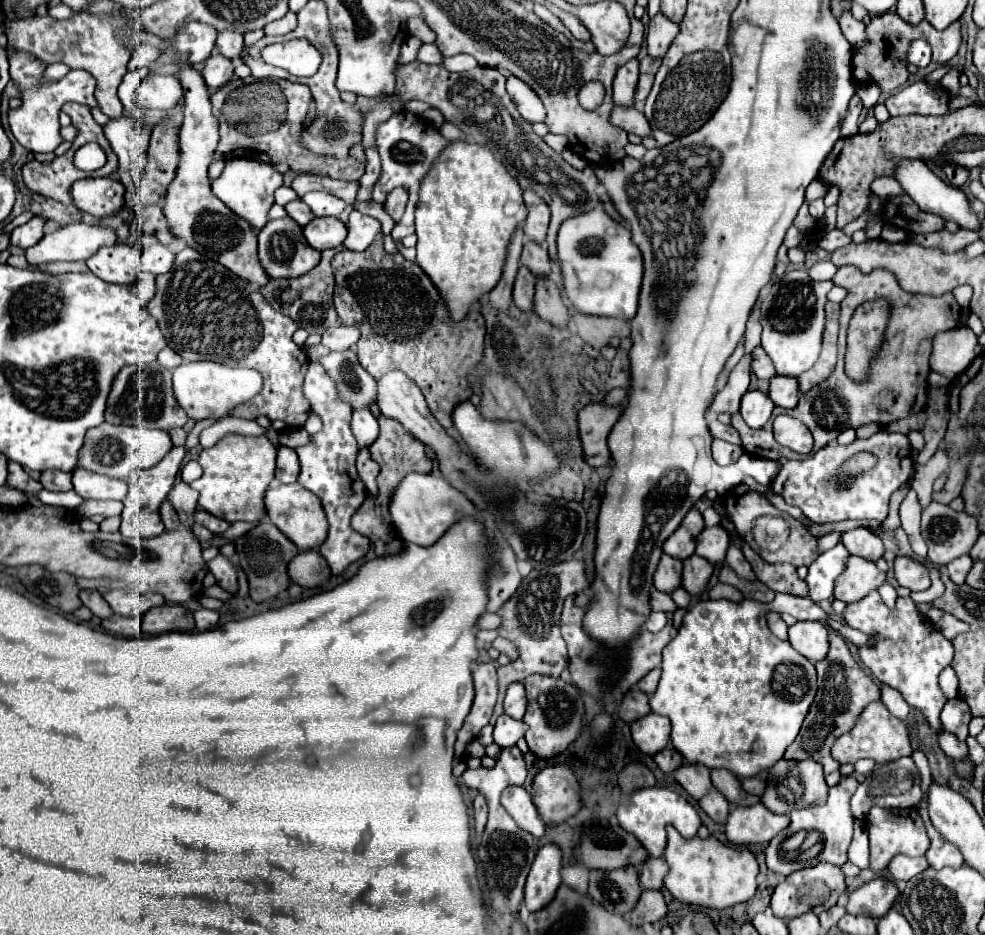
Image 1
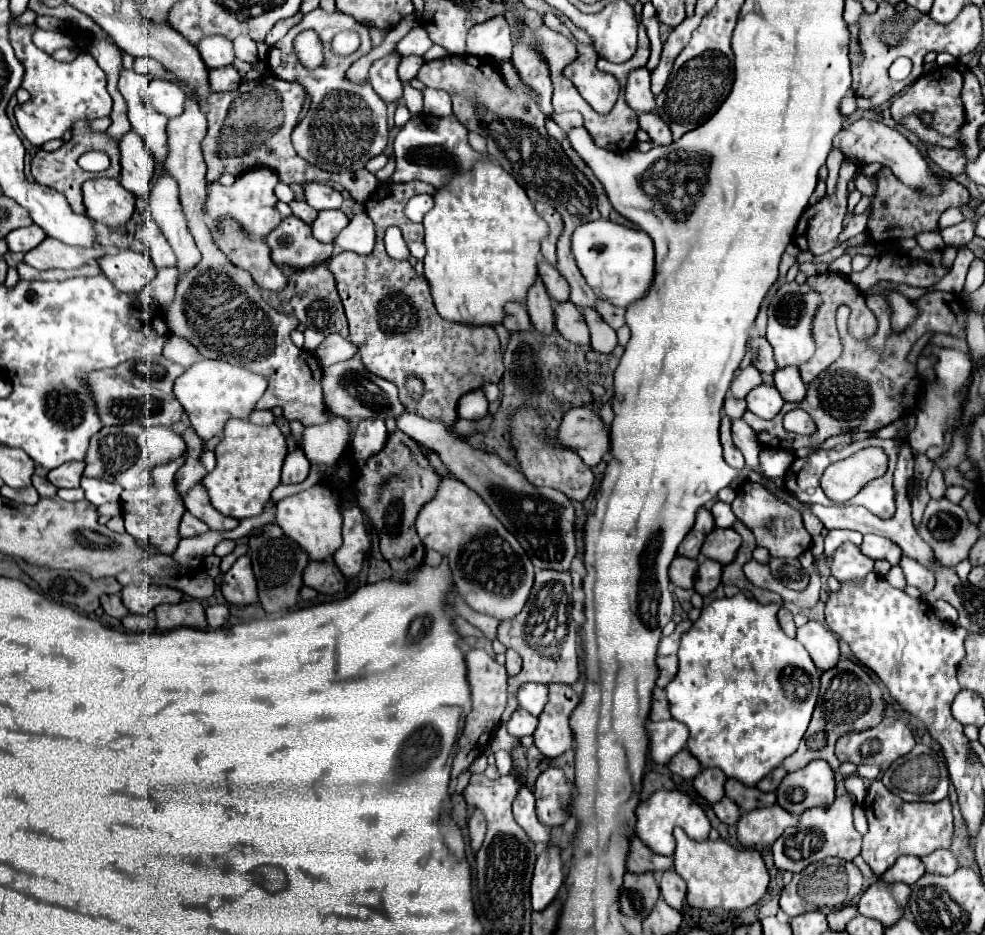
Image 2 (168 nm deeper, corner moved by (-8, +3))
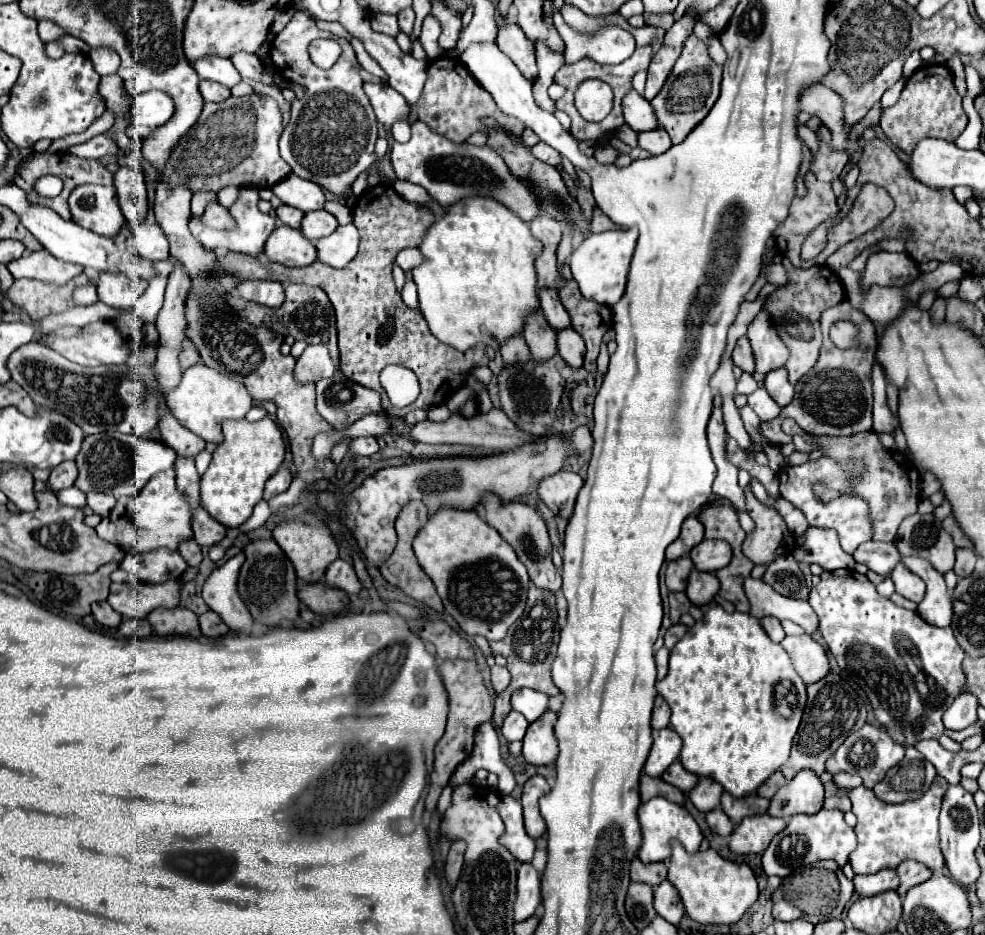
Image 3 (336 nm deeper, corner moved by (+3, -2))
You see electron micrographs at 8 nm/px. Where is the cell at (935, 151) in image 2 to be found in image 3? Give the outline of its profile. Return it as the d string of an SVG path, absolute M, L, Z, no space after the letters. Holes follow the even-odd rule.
M927 63L917 69L905 83L899 101L881 113L881 129L887 139L911 155L919 139L937 137L955 141L967 127L967 115L961 107L961 95L955 91L953 73L941 63Z

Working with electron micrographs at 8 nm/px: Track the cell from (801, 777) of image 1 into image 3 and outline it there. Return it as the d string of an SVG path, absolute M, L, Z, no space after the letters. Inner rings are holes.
M799 771L771 799L769 815L789 819L797 813L819 813L823 807L823 783L813 771Z

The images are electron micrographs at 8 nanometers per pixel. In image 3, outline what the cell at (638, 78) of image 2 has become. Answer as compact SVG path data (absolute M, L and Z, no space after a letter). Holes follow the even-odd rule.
M631 89L623 97L623 115L625 123L635 131L649 131L657 127L657 117L653 113L653 107L635 89Z

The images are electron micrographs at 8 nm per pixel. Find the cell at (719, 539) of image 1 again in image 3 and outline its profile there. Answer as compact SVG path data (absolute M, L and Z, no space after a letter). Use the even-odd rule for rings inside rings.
M705 539L697 547L691 549L689 557L695 563L695 569L699 571L719 571L721 567L727 567L731 561L731 547L727 541L717 541L717 539Z

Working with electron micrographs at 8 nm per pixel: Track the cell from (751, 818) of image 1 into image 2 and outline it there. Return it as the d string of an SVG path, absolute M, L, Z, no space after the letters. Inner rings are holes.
M778 804L758 808L742 814L738 820L738 842L746 848L750 846L770 846L774 844L788 826L796 826L798 816L782 810Z

